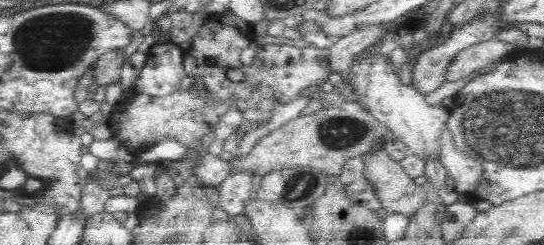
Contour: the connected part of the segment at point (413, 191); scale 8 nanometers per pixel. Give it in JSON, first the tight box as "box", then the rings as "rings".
{"box":[364,150,428,215],"rings":[[[377,150],[366,155],[367,169],[364,176],[373,182],[377,195],[382,203],[384,213],[406,213],[412,215],[418,208],[424,206],[428,201],[424,198],[421,188],[415,184],[414,178],[410,178],[404,170],[389,157],[388,150]]]}

